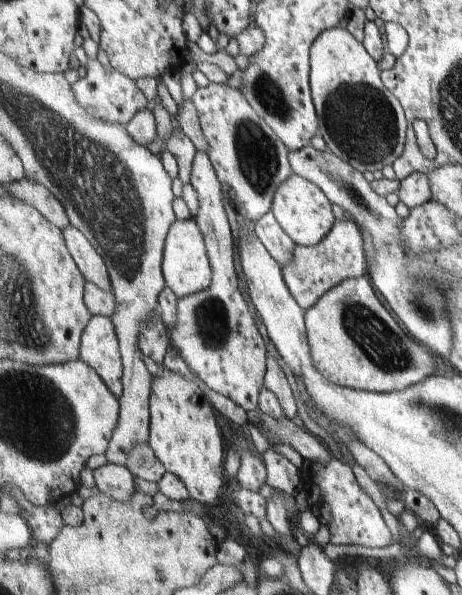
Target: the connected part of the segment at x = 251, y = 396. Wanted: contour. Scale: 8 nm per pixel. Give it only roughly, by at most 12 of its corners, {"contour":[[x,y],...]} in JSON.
{"contour":[[222,183],[190,184],[210,289],[178,299],[172,347],[199,380],[259,410],[267,345],[239,291]]}

